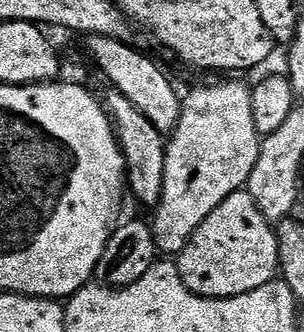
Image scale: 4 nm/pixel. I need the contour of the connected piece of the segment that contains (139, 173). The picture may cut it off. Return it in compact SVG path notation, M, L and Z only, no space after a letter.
M110 89L108 93L109 95L103 98L103 105L106 114L109 115L109 121L113 124L113 131L117 133L117 142L121 145L121 151L125 157L125 176L128 193L132 197L134 194L143 205L149 206L149 208L156 208L161 203L161 197L163 196L166 135L161 134L159 128L155 128L155 124L151 124L151 120L147 120L147 116L143 116L143 112L139 112L139 108L135 108L135 104L131 104L131 100L127 100L127 96L123 96L115 89Z

